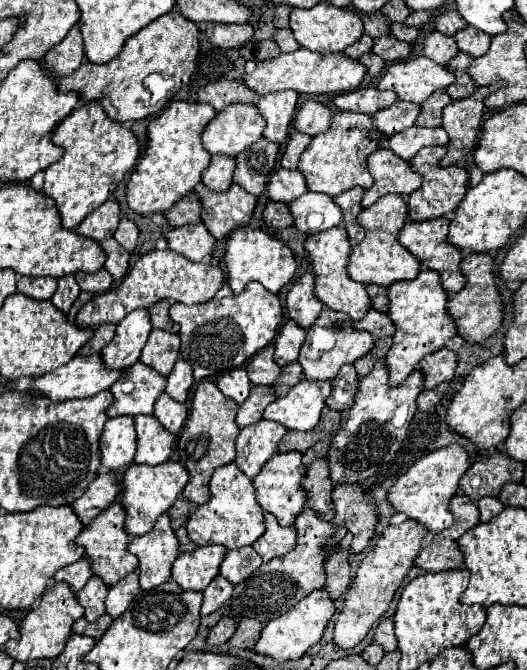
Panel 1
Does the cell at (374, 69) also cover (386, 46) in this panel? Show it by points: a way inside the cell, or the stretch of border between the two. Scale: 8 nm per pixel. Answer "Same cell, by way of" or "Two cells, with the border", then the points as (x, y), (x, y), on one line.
Two cells, with the border (372, 51), (374, 54), (378, 54), (378, 56), (384, 58), (384, 60), (388, 64)

